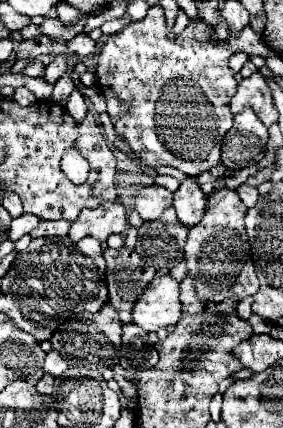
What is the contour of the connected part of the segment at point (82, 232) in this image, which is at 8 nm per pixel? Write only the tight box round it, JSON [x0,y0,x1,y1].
[69,202,127,242]

